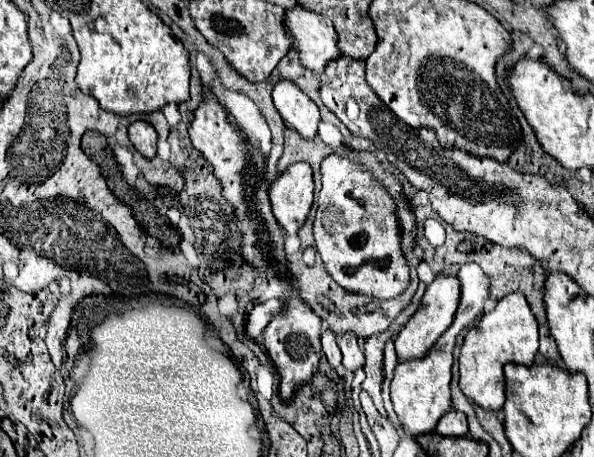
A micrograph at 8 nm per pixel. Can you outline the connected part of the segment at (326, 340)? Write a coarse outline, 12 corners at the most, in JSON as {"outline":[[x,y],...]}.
{"outline":[[332,331],[322,333],[322,351],[328,363],[342,369],[342,355]]}

